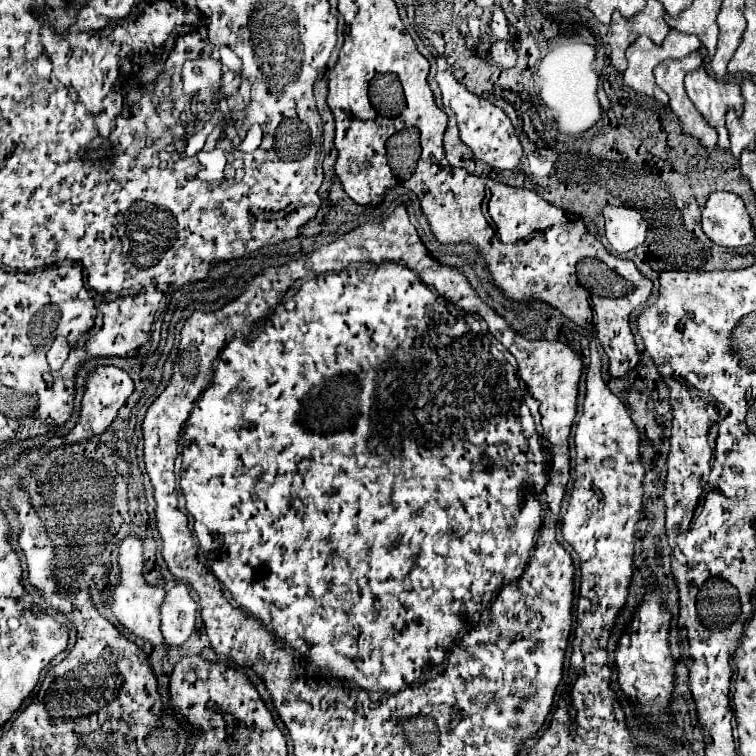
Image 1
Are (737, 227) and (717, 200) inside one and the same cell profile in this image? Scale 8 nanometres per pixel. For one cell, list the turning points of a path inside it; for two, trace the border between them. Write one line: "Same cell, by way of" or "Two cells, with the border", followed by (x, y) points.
Same cell, by way of (724, 214)

